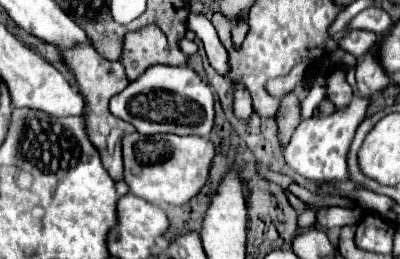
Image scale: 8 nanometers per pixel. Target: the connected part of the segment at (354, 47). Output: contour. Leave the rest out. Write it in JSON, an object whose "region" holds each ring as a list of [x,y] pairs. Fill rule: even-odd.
{"region":[[[353,30],[349,34],[345,34],[341,40],[339,40],[339,48],[353,54],[357,60],[363,58],[367,54],[367,50],[375,44],[377,36],[373,32],[367,32],[367,30]]]}

